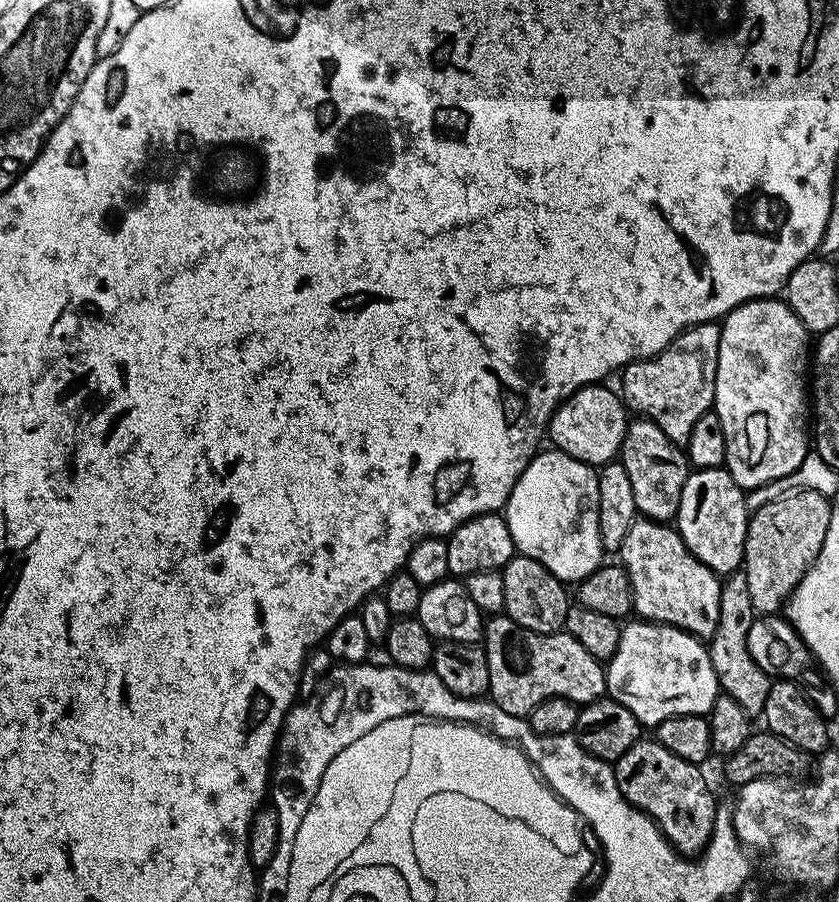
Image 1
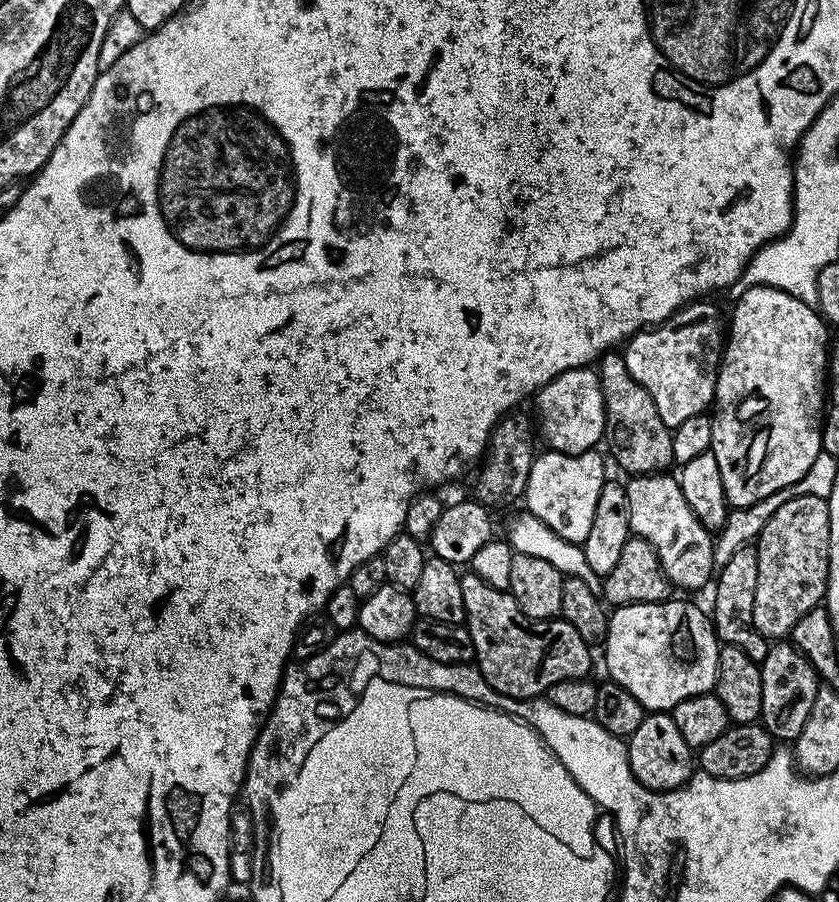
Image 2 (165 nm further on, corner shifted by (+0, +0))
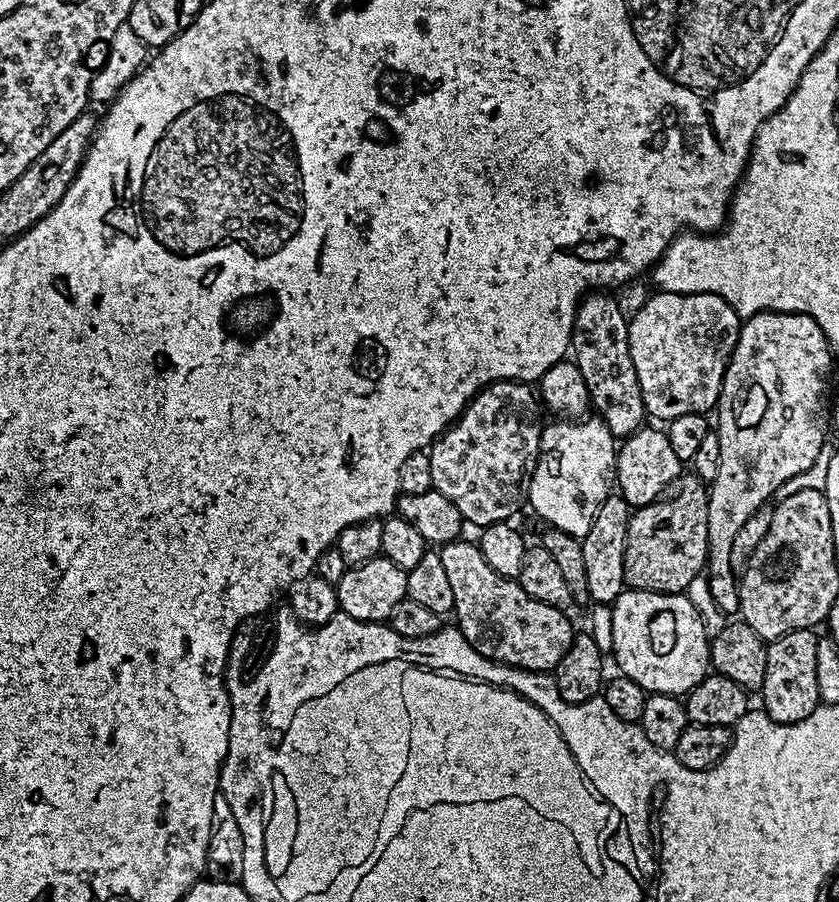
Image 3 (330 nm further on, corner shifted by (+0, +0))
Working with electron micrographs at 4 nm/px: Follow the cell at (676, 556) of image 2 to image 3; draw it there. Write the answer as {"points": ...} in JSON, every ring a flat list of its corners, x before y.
{"points":[[651,426,640,428,623,437,616,453,615,487,618,494,628,503,629,509,635,510,659,500,675,485,682,475,682,461,670,447,667,431]]}

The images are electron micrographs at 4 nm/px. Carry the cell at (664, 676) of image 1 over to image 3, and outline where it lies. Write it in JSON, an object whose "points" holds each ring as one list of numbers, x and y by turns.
{"points":[[621,592,612,609,612,650,619,675,638,682,644,691,683,697,709,675,710,638,687,595,666,592]]}

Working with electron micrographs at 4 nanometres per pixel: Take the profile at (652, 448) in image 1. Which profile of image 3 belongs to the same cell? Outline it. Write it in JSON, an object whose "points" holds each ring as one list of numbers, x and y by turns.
{"points":[[596,290,591,294,585,295,583,299,581,299,580,303,576,306,576,317,574,318,574,326,572,327,572,342,570,345,570,356,573,361,575,361,578,370,581,371,582,378,585,379,586,390,589,391,589,401,591,407,596,412,595,415,599,417,599,419,604,421,604,424,607,428,612,431,613,436,617,438,623,438,628,436,632,432,637,432,640,428,645,427,646,424,646,413,644,410,644,399,642,398,642,390,638,386,638,374,634,370,634,358,630,358,630,342,628,341,628,322,629,317,624,316,624,312,620,309,620,304,618,301,612,297,612,294,609,294,604,290]]}

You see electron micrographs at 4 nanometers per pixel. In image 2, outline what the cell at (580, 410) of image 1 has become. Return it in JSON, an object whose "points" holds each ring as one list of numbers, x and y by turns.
{"points":[[591,367,575,368,560,374,540,388,536,397,540,414,541,439,551,451,577,456,593,451,605,437,605,400,602,398,599,373]]}

